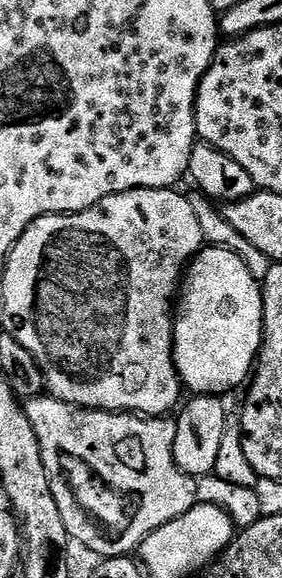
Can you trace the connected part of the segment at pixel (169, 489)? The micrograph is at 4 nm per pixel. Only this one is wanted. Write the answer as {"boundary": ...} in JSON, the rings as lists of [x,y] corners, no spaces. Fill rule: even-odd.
{"boundary":[[[40,397],[26,400],[27,416],[33,421],[33,433],[37,433],[37,441],[41,445],[41,461],[45,461],[45,473],[49,477],[49,489],[53,489],[53,501],[57,501],[57,509],[61,509],[61,521],[65,521],[65,529],[72,540],[75,539],[83,547],[88,547],[93,554],[103,559],[115,559],[119,555],[130,556],[138,552],[145,537],[161,525],[169,525],[169,521],[177,521],[189,509],[200,502],[199,487],[196,476],[187,475],[175,464],[173,445],[176,444],[176,423],[172,416],[141,416],[130,412],[94,411],[88,407],[78,407],[72,403],[63,403],[54,397]]]}

